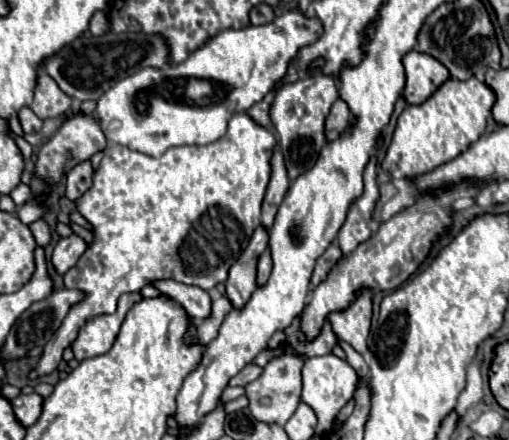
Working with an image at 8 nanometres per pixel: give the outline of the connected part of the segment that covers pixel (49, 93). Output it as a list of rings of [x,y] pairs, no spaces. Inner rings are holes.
[[[40,69],[36,89],[34,89],[34,101],[30,109],[40,119],[60,117],[70,109],[70,97],[54,83],[54,79],[50,79],[50,75],[46,75],[46,71]]]

